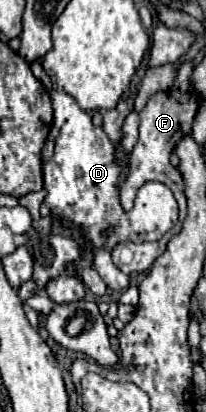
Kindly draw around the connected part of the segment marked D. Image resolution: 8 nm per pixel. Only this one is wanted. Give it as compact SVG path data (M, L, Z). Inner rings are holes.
M51 91L51 101L53 101L53 119L55 121L61 121L63 125L61 125L61 131L59 131L59 137L55 139L55 155L53 155L53 159L49 161L49 163L45 163L43 165L43 175L45 175L45 187L47 187L47 197L45 197L45 205L51 209L51 213L53 215L57 215L57 217L61 217L65 223L71 223L71 225L75 225L77 229L81 229L83 233L85 233L85 237L87 237L87 241L91 243L91 249L93 251L97 251L97 249L101 249L101 247L105 247L107 251L113 251L113 247L117 245L117 243L125 243L125 241L133 241L133 243L141 243L143 241L143 235L141 233L137 233L137 229L141 229L141 227L135 227L135 223L129 223L129 219L125 217L125 211L121 209L121 205L119 205L119 179L121 179L121 165L119 165L119 159L115 157L115 145L109 141L109 137L107 137L107 133L103 131L103 127L95 127L93 123L91 123L91 115L87 113L87 111L83 111L83 109L79 109L79 105L73 101L73 97L69 97L67 93L59 93L59 91ZM109 225L113 225L115 229L113 229L113 235L111 237L103 237L103 229L105 227L109 227Z

